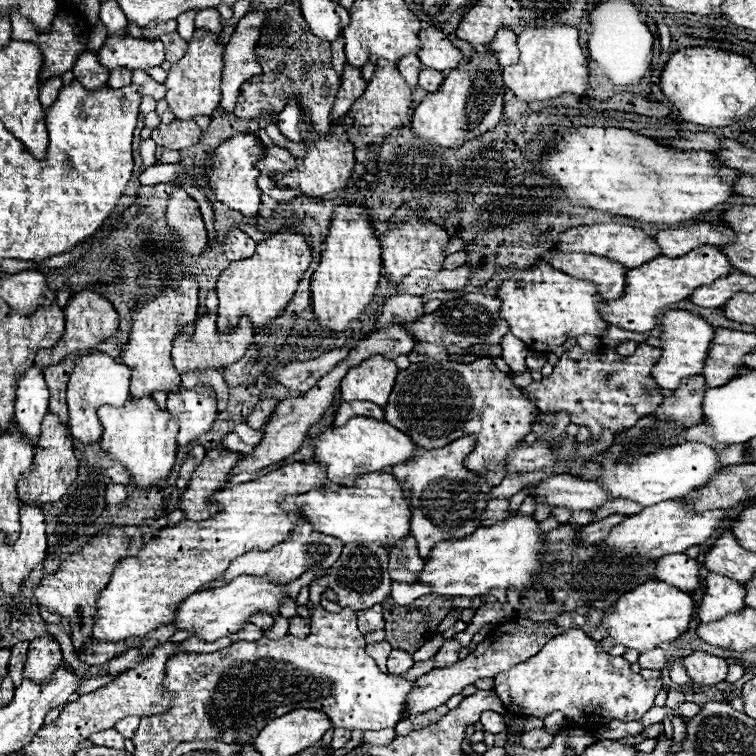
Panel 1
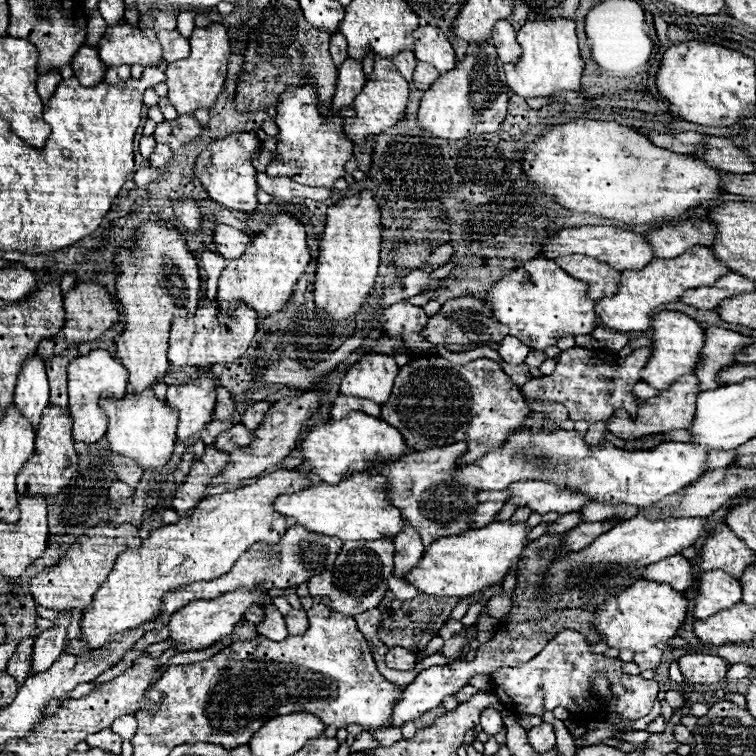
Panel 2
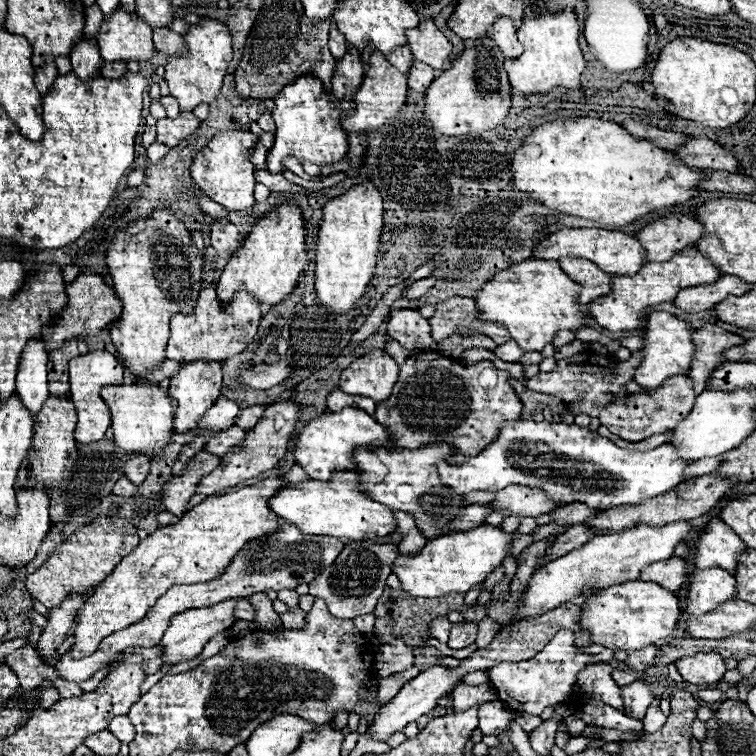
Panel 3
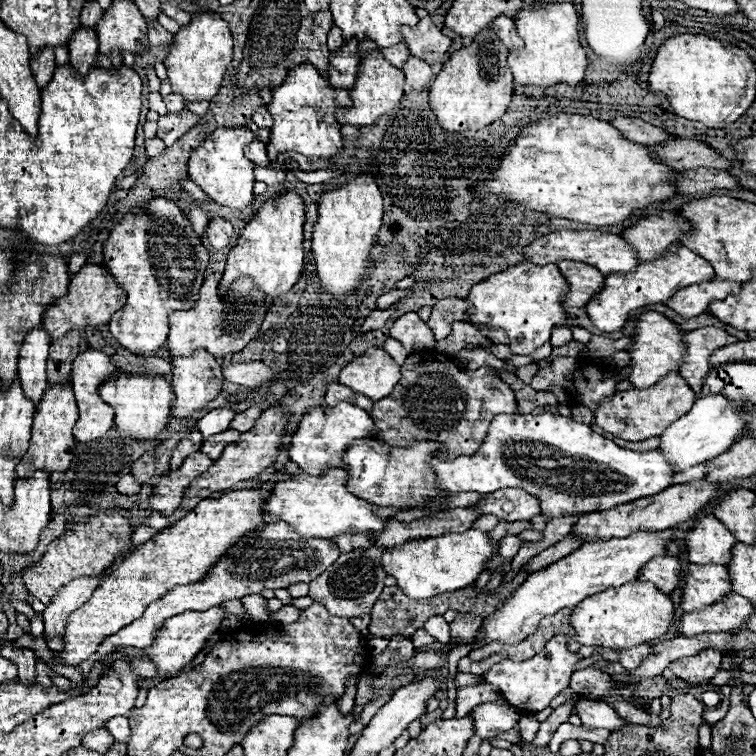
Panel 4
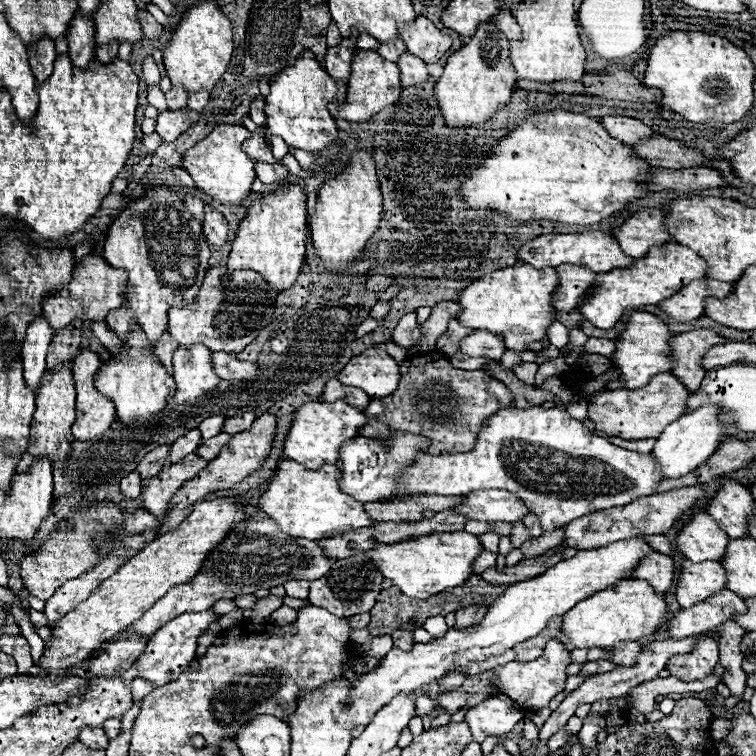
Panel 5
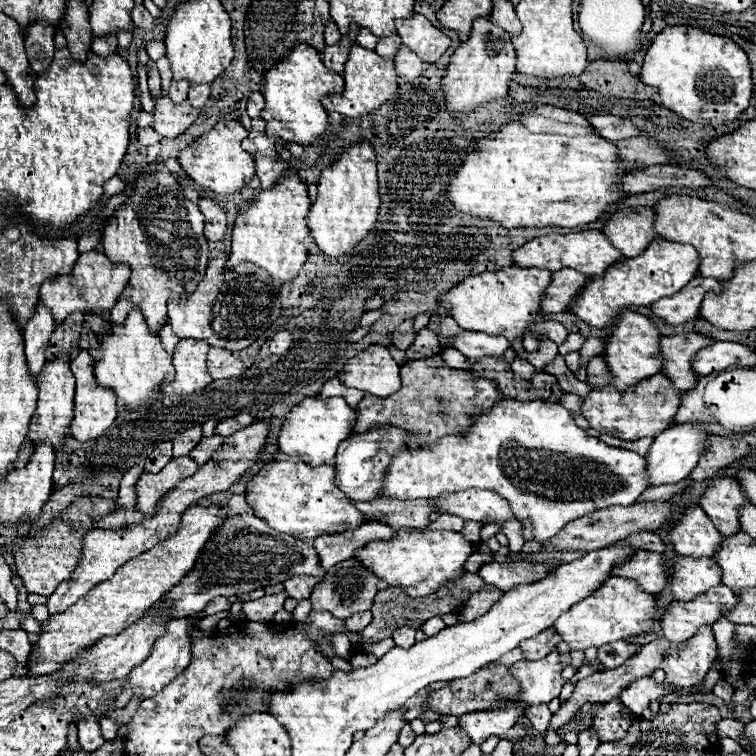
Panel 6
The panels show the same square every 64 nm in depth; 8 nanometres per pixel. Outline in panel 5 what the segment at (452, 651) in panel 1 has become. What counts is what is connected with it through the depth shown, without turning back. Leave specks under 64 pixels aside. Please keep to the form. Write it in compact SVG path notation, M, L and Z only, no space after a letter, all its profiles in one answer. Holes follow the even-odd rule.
M486 606L464 608L464 610L456 612L456 624L454 624L454 628L464 628L464 630L468 630L468 628L476 626L476 624L484 618L484 614L486 614Z

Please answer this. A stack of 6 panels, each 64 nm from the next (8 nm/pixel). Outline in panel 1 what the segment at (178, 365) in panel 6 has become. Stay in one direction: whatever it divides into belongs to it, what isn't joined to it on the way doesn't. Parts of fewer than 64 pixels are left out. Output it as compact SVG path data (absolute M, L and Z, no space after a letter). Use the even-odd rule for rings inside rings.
M210 388L180 390L176 396L168 396L166 410L178 422L178 446L186 448L192 440L206 434L218 414L216 396Z

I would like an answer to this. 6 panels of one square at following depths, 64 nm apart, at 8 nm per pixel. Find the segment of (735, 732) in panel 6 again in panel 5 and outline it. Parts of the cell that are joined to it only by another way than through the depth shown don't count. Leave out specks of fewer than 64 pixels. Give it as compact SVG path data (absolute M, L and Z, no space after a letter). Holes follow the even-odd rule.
M716 718L712 724L710 724L710 736L714 738L714 740L720 740L720 738L724 738L726 736L726 730L728 730L728 720L720 720L720 718Z

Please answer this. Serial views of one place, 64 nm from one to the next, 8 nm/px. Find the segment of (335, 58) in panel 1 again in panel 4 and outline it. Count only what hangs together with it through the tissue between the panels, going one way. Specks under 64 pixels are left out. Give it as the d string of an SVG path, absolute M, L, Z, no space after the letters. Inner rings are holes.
M332 26L332 28L330 28L330 32L328 32L328 50L338 52L338 50L342 48L342 44L344 44L344 38L342 38L340 28Z

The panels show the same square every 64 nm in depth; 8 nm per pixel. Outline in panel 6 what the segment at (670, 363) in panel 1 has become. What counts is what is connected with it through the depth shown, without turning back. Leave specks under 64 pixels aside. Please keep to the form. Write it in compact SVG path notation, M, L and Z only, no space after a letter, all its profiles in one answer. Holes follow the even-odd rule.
M624 312L614 328L614 334L606 338L606 350L602 356L606 358L606 364L610 368L612 386L618 390L626 390L630 386L636 386L638 382L658 374L664 366L664 358L660 354L660 330L654 326L654 322L638 312Z

